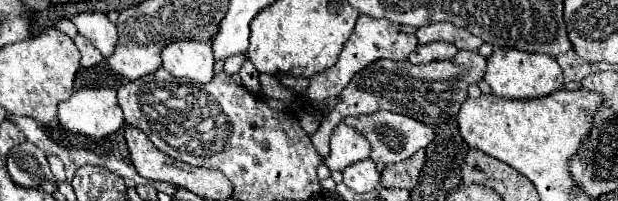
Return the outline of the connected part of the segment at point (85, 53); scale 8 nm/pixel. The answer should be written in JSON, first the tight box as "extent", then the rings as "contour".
{"extent":[74,35,104,67],"contour":[[[78,35],[74,41],[76,41],[76,45],[78,45],[80,53],[82,53],[82,65],[84,65],[84,67],[92,67],[92,65],[96,65],[96,63],[100,63],[100,61],[104,59],[104,57],[96,51],[96,47],[94,47],[86,37]]]}

